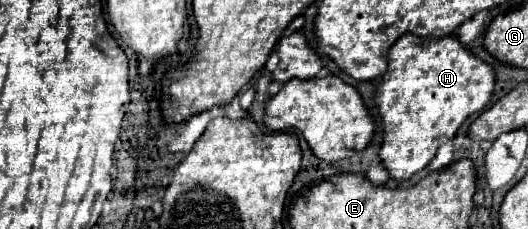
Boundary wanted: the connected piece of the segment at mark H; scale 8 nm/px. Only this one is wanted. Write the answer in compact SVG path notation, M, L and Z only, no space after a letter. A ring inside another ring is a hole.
M403 34L391 46L389 68L375 94L385 130L379 156L391 178L403 182L421 172L435 158L437 148L451 140L471 114L489 104L493 90L495 68L473 56L457 36L429 40Z

